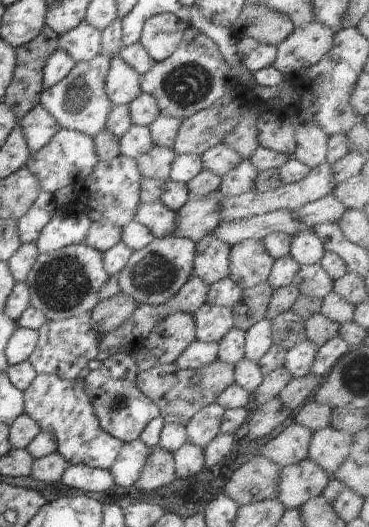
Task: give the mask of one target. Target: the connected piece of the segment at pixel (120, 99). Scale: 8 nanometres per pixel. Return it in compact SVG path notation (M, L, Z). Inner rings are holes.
M118 55L111 59L105 90L113 106L128 106L141 94L141 75Z

